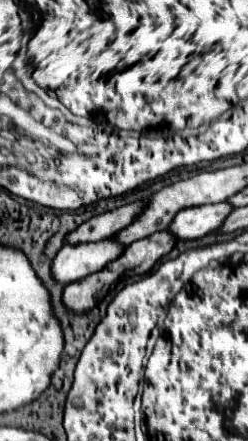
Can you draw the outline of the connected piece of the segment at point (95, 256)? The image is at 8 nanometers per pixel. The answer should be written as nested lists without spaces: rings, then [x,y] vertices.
[[[101,239],[95,243],[77,243],[65,245],[53,261],[53,277],[59,283],[73,283],[91,273],[101,271],[109,261],[115,261],[123,255],[127,247],[117,239]]]

